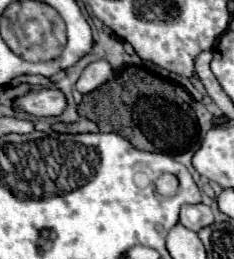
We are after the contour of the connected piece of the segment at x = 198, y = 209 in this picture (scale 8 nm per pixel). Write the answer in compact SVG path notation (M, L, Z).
M184 204L180 210L180 222L194 232L214 221L214 214L206 204Z

